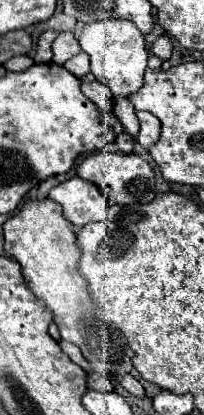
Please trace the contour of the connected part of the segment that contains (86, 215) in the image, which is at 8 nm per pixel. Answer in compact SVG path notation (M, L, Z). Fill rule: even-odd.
M74 176L74 178L54 186L50 190L48 198L58 202L62 206L66 220L70 220L76 226L106 220L108 200L94 182Z

